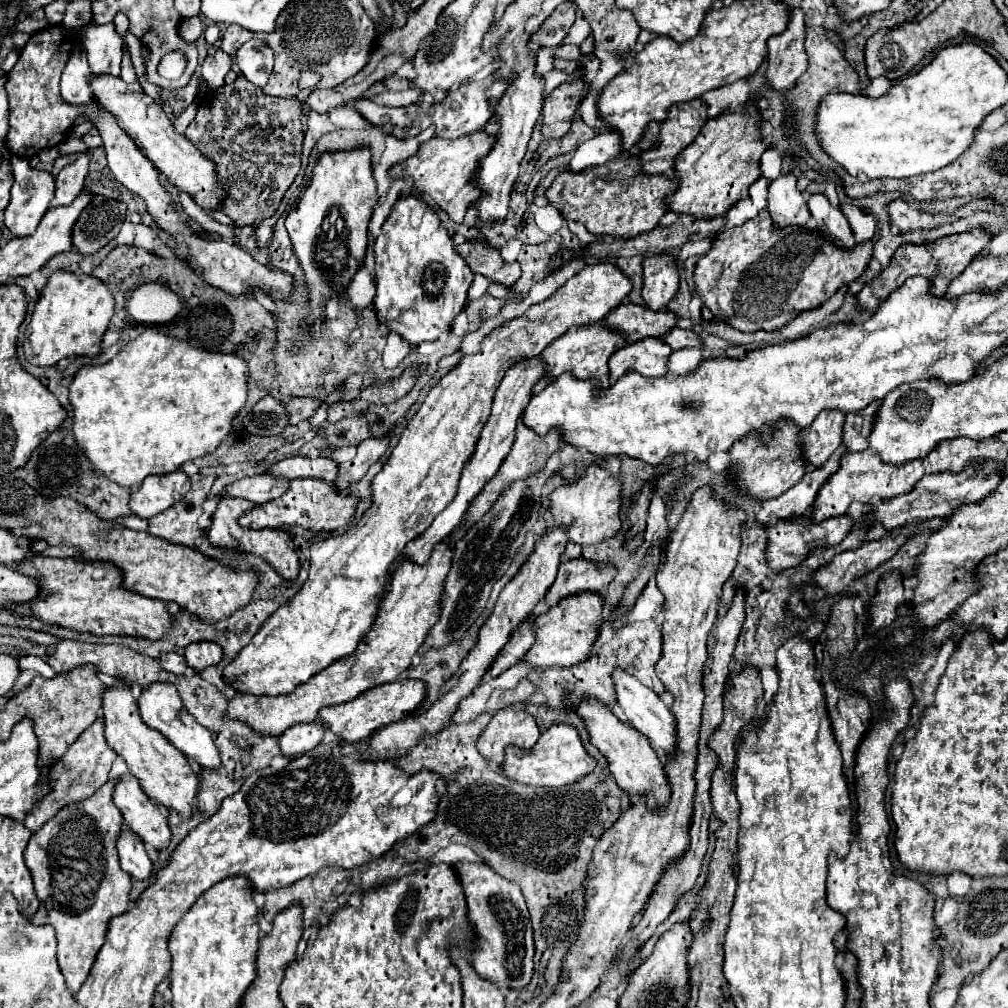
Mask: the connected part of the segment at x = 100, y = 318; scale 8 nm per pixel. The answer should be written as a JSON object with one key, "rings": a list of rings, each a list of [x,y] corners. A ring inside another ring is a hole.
{"rings":[[[54,271],[40,293],[30,321],[26,359],[36,367],[50,367],[72,355],[100,355],[102,335],[108,329],[112,315],[114,297],[100,279],[92,275],[74,275],[72,271]]]}

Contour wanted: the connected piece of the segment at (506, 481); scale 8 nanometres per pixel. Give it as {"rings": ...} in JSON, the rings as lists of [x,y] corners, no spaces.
{"rings":[[[520,419],[520,421],[518,421],[516,441],[514,441],[514,445],[512,445],[512,451],[510,451],[508,457],[504,459],[504,463],[502,463],[502,467],[498,469],[496,477],[490,479],[490,481],[486,483],[486,487],[482,489],[482,493],[474,499],[474,503],[470,505],[470,509],[468,509],[468,513],[466,513],[466,519],[474,525],[486,511],[490,511],[490,505],[498,499],[498,495],[504,491],[506,485],[510,485],[514,479],[526,479],[526,477],[532,475],[534,471],[542,469],[542,467],[546,465],[548,457],[558,449],[558,445],[560,445],[560,431],[558,431],[558,429],[552,429],[546,437],[538,437],[534,431],[528,431],[528,427],[524,427],[524,423],[522,423],[522,419]]]}

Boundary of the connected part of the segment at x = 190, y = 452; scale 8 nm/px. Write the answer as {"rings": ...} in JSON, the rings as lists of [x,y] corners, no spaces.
{"rings":[[[148,327],[142,335],[138,335],[134,341],[130,341],[112,361],[108,361],[104,365],[96,365],[96,367],[86,365],[74,375],[74,381],[70,385],[70,403],[74,407],[72,429],[74,429],[74,437],[76,437],[78,445],[82,445],[86,457],[90,459],[92,467],[98,473],[104,473],[108,479],[114,479],[114,483],[118,483],[122,487],[136,487],[148,475],[164,475],[164,473],[176,471],[176,469],[180,469],[182,463],[194,461],[198,457],[204,457],[204,455],[212,453],[226,439],[226,435],[232,431],[232,419],[244,407],[246,397],[248,397],[248,367],[246,367],[246,363],[242,363],[242,359],[238,355],[198,349],[198,347],[192,347],[184,339],[176,339],[176,337],[164,335],[162,331],[158,331],[154,327]]]}

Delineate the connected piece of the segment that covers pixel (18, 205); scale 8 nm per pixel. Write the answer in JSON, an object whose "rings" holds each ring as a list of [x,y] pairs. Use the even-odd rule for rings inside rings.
{"rings":[[[12,157],[12,167],[14,167],[14,187],[12,187],[12,199],[10,205],[4,211],[4,225],[10,229],[14,237],[28,237],[36,231],[40,219],[50,207],[50,201],[54,199],[54,177],[46,171],[32,169],[28,165],[26,157]]]}

